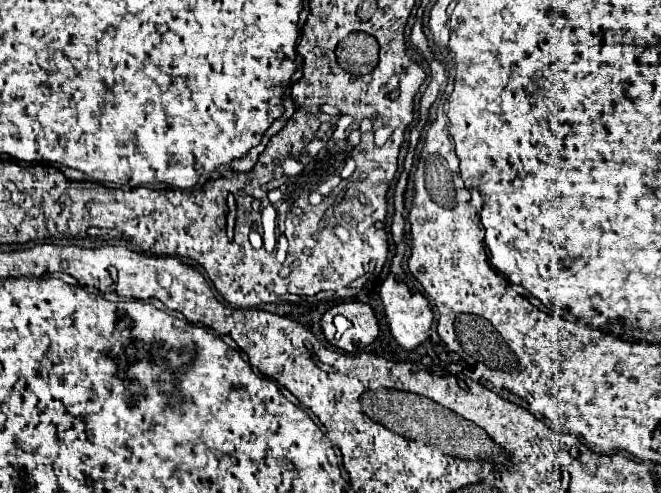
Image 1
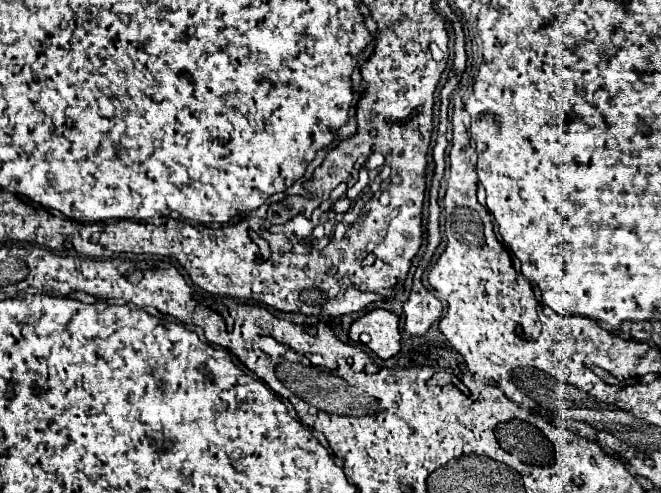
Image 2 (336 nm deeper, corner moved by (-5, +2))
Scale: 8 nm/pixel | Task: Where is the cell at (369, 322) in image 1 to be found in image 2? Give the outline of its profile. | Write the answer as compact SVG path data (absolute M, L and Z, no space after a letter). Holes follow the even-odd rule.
M376 308L350 326L350 340L360 342L360 334L368 334L368 348L380 358L392 358L400 350L400 332L398 332L398 316L394 312Z

